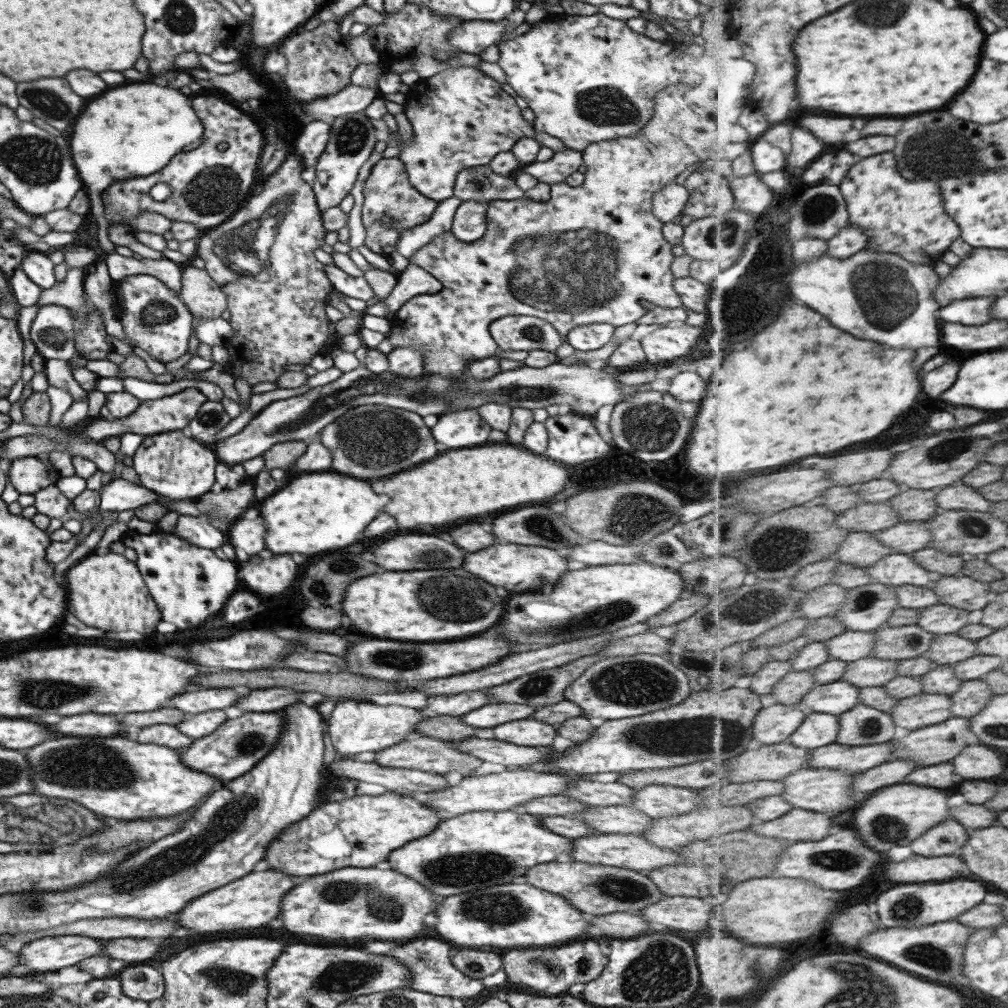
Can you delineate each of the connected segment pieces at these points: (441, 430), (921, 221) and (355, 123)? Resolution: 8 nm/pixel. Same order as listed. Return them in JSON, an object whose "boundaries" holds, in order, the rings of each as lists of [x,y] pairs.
{"boundaries":[[[[468,408],[439,415],[432,436],[448,448],[472,448],[484,444],[490,430],[477,408]]],[[[894,152],[878,154],[874,158],[862,160],[860,164],[852,167],[843,183],[841,188],[849,202],[851,224],[862,227],[869,234],[871,242],[866,249],[901,254],[912,262],[921,265],[932,262],[934,265],[934,262],[942,259],[943,254],[952,248],[952,244],[963,236],[962,227],[946,210],[942,187],[938,181],[906,178]]],[[[364,114],[338,116],[338,119],[332,121],[327,145],[315,164],[316,178],[311,187],[321,213],[333,206],[338,206],[346,196],[351,194],[357,182],[358,173],[373,152],[376,142],[376,129]]]]}

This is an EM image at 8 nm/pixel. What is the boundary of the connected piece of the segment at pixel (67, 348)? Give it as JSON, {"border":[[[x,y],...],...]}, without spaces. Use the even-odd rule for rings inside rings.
{"border":[[[62,305],[41,306],[30,326],[30,338],[44,359],[71,361],[77,348],[72,313]]]}

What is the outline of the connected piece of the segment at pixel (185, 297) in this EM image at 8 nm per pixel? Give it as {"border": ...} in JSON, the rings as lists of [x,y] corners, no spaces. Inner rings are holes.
{"border":[[[190,262],[182,266],[181,290],[179,297],[193,314],[193,318],[220,318],[228,308],[227,296],[221,286],[208,274],[206,269],[194,267]]]}

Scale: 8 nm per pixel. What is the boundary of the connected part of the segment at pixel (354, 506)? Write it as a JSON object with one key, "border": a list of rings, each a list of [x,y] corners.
{"border":[[[334,470],[304,474],[300,478],[294,478],[284,490],[270,496],[260,504],[260,511],[257,513],[264,516],[266,520],[266,548],[270,548],[274,554],[320,554],[330,552],[334,548],[344,548],[354,544],[364,528],[382,512],[382,508],[390,502],[386,494],[376,494],[368,482],[336,474]]]}

